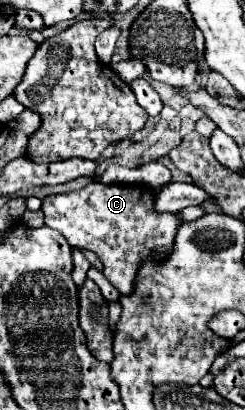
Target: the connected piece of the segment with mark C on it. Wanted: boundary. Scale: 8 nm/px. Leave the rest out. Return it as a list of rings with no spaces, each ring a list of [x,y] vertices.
[[[91,182],[77,192],[47,196],[43,200],[41,210],[45,212],[45,224],[49,228],[59,230],[71,248],[93,250],[103,264],[105,278],[121,294],[129,294],[133,290],[133,282],[137,278],[137,272],[145,260],[151,258],[155,262],[161,262],[161,260],[165,260],[165,256],[169,256],[169,252],[173,250],[173,236],[177,234],[177,228],[181,226],[179,214],[177,212],[175,214],[157,212],[153,198],[155,198],[155,190],[151,186],[145,186],[145,184],[99,184],[99,182]]]

